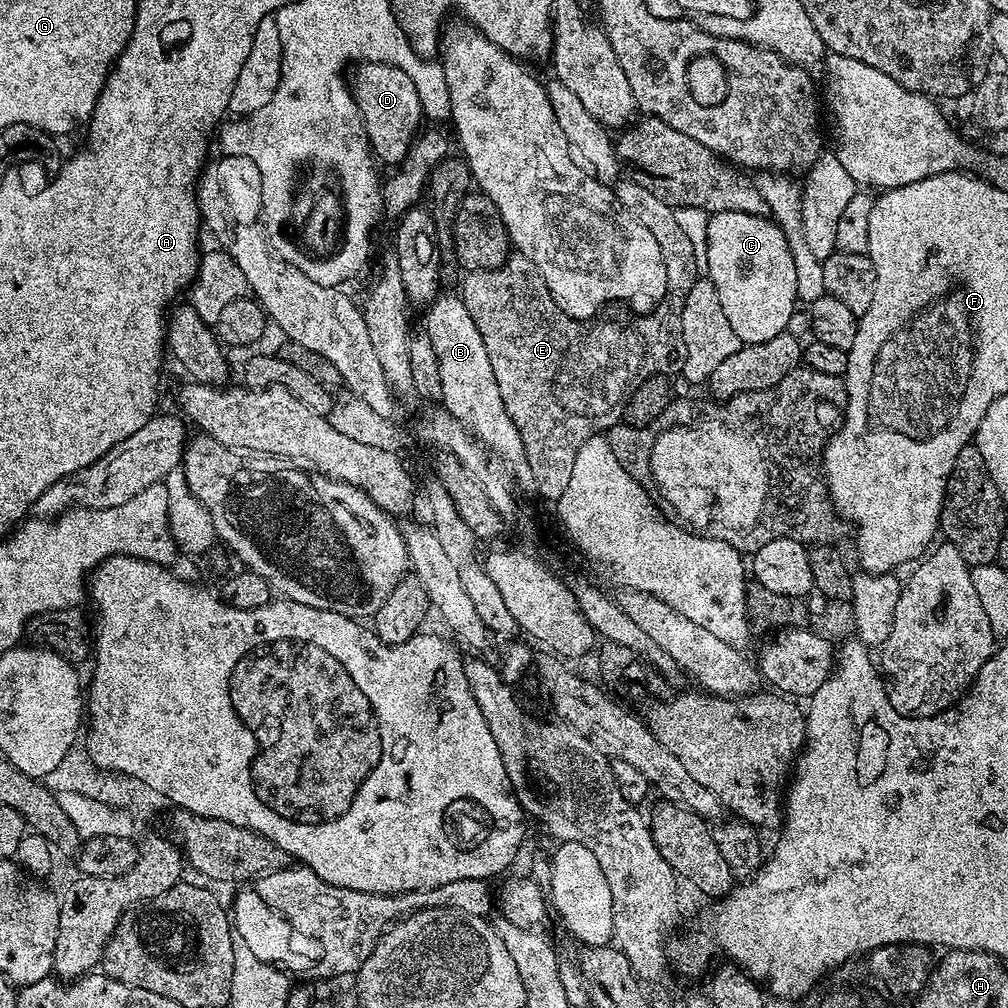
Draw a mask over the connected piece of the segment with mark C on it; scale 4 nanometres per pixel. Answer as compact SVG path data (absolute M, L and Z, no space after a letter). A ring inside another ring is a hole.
M713 212L708 217L706 276L718 294L718 302L722 306L722 314L726 314L726 322L730 322L730 330L740 339L741 344L766 342L769 338L778 338L778 334L789 331L788 323L798 307L798 283L794 256L787 244L788 236L789 233L780 229L768 216Z

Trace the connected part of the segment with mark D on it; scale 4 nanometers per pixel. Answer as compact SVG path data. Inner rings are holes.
M361 63L356 70L356 77L350 80L352 97L356 100L356 109L364 123L368 143L374 149L375 159L385 160L391 166L400 165L421 131L420 115L426 112L426 106L420 101L414 82L410 82L398 66Z

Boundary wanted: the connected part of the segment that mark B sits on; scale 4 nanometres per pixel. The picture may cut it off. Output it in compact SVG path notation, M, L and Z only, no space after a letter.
M439 295L427 307L426 325L424 331L433 343L434 354L438 357L438 366L442 379L442 406L452 417L460 422L476 437L477 440L493 455L496 455L513 473L513 477L521 483L531 483L532 468L528 464L527 448L522 442L521 432L516 426L516 421L506 410L505 402L502 401L502 392L498 387L498 380L494 375L494 368L490 365L487 357L485 342L478 331L478 326L470 317L470 312L461 298L457 295Z

